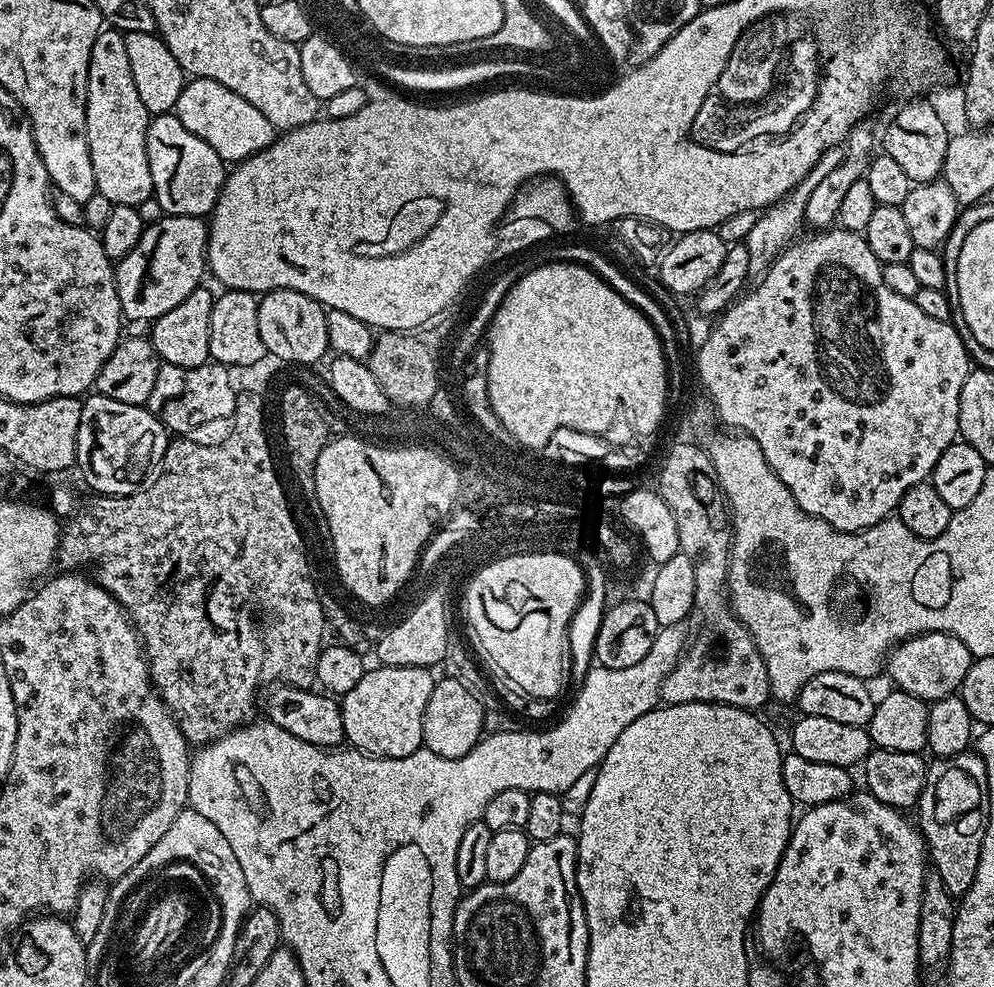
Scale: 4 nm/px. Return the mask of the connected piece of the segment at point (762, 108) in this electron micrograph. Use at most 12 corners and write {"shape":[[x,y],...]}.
{"shape":[[788,48],[792,70],[756,104],[718,92],[689,137],[716,153],[787,135],[816,101],[813,54]]}

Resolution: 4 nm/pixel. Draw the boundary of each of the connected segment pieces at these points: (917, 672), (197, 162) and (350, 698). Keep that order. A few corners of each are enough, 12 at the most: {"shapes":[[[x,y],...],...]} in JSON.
{"shapes":[[[948,632],[901,640],[886,676],[931,702],[959,693],[974,657]],[[174,114],[152,116],[146,154],[169,216],[207,217],[225,161]],[[376,666],[342,698],[347,743],[393,760],[423,745],[427,668]]]}

